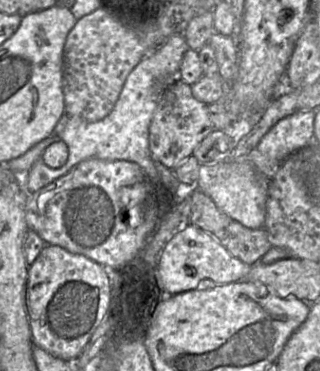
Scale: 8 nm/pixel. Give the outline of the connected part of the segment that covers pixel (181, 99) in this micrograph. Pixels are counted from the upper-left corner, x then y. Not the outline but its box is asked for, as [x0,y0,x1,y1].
[149,80,215,169]

